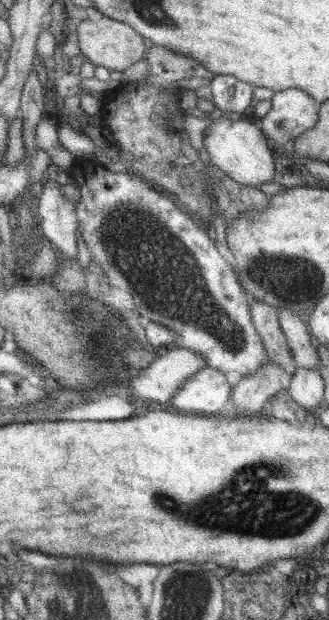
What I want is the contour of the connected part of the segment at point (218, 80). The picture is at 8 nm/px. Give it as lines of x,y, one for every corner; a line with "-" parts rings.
216,74
208,84
212,92
212,102
223,114
229,111
241,114
251,103
253,86
230,74

